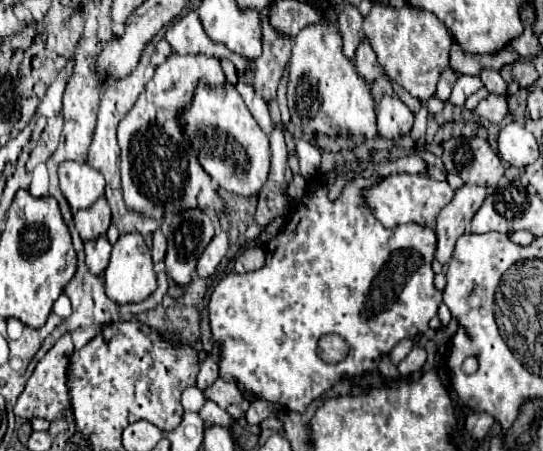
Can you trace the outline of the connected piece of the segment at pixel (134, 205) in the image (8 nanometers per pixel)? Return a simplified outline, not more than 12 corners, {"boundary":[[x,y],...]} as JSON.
{"boundary":[[171,53],[117,129],[129,209],[223,209],[177,125],[221,61]]}

